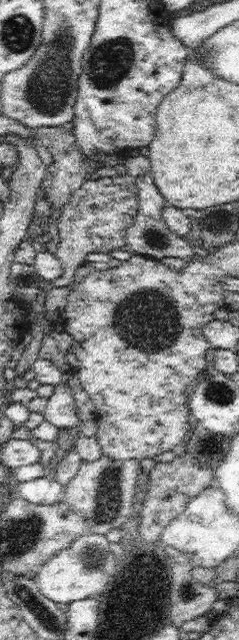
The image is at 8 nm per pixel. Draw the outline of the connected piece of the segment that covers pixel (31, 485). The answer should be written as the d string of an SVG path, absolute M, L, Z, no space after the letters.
M43 477L20 482L17 485L17 493L20 497L31 503L39 505L55 505L63 497L64 486L57 480L51 480Z

